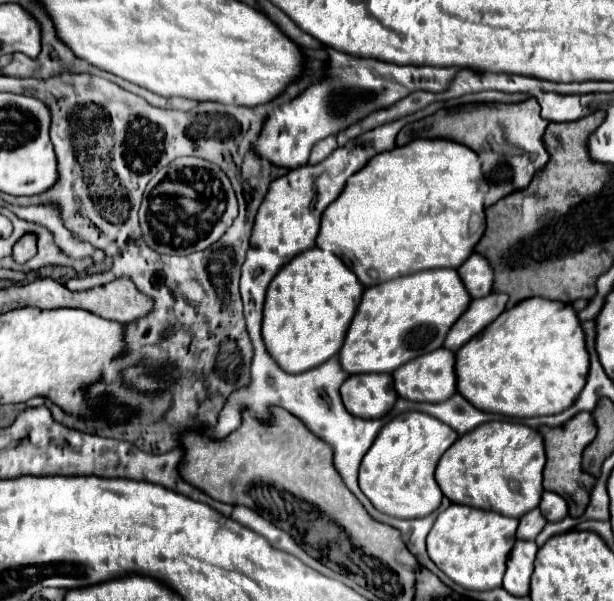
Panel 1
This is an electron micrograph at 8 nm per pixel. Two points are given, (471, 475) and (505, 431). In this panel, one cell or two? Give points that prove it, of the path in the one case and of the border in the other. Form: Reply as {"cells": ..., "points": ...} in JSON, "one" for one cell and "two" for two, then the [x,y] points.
{"cells":"one","points":[[491,463],[497,451]]}

